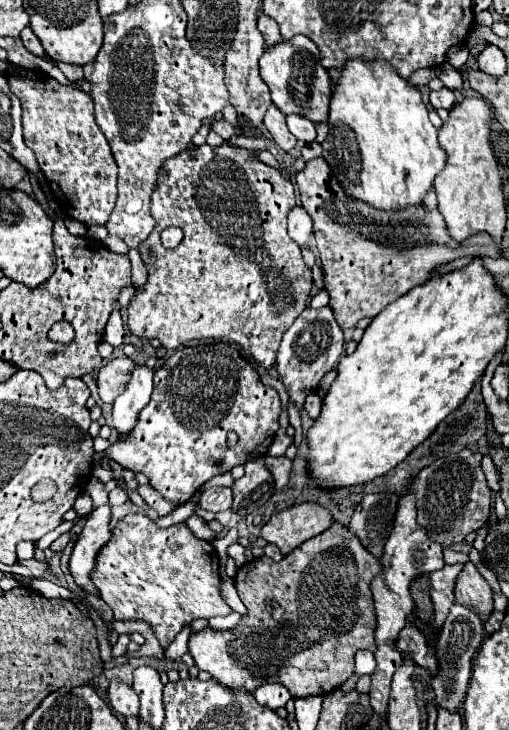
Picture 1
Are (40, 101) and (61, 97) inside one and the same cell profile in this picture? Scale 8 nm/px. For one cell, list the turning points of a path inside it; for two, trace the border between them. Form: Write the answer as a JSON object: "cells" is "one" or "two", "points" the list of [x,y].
{"cells":"one","points":[[52,101]]}

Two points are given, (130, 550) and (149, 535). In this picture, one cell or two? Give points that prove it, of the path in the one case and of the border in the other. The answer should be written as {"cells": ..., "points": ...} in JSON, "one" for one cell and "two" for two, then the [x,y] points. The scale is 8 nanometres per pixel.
{"cells":"one","points":[[122,538]]}

